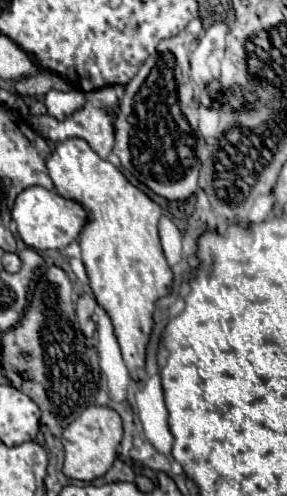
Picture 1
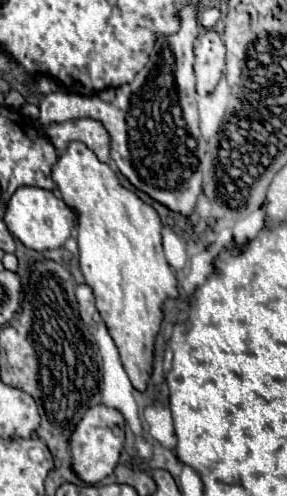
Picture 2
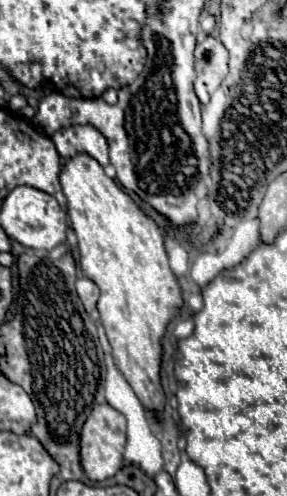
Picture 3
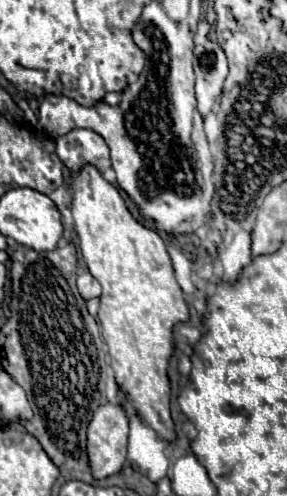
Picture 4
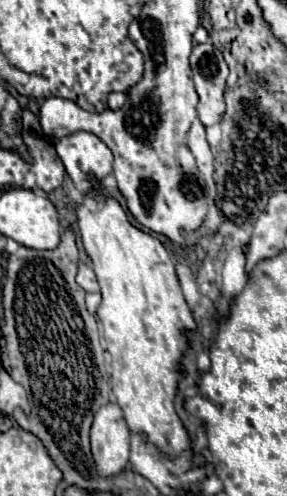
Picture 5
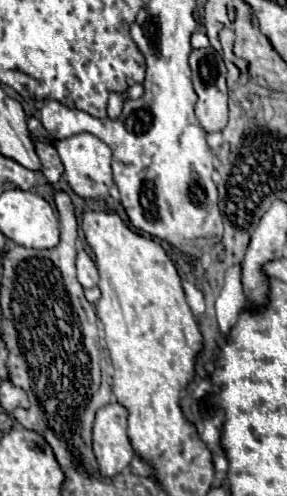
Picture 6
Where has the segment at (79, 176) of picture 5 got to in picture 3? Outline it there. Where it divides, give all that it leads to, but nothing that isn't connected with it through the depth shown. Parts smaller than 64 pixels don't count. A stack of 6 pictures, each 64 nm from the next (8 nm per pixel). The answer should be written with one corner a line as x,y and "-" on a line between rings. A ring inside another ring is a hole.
70,126
52,136
56,150
62,158
74,158
78,154
92,156
100,166
108,166
106,138
94,126

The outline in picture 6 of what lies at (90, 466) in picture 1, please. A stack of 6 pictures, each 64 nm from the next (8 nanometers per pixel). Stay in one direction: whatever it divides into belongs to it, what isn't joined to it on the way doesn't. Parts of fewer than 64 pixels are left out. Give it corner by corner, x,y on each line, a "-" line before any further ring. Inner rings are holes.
112,402
96,412
94,422
94,454
102,476
116,476
126,470
134,458
134,450
126,436
128,410

